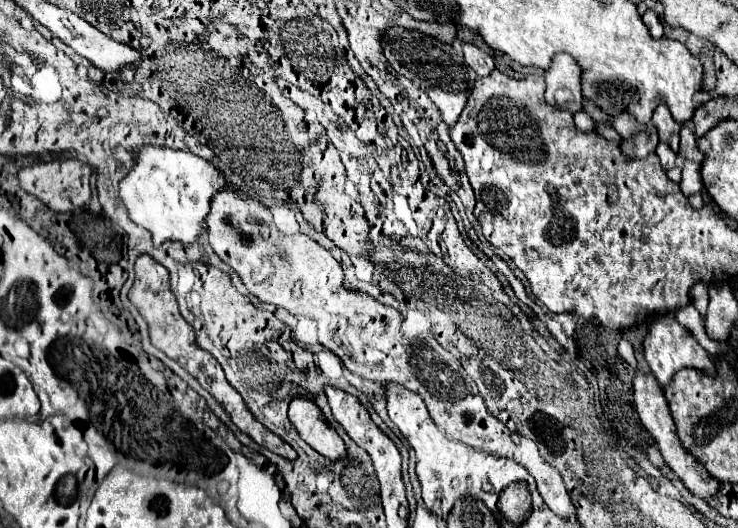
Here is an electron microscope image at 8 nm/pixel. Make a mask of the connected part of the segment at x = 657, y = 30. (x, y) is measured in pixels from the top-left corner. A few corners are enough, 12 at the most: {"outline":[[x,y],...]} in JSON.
{"outline":[[647,9],[643,23],[653,37],[663,37],[663,23]]}

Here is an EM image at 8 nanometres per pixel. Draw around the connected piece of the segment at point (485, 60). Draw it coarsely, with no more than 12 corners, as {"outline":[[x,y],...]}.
{"outline":[[463,43],[465,61],[487,77],[493,71],[493,57],[477,45]]}

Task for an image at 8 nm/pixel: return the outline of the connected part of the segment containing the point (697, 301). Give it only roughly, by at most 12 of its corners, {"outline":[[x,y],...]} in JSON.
{"outline":[[697,282],[690,289],[690,303],[705,321],[708,285]]}

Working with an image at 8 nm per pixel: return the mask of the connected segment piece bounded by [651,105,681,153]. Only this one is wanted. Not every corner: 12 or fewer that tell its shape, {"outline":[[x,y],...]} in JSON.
{"outline":[[667,105],[655,109],[651,125],[659,141],[679,151],[681,125],[671,117]]}

